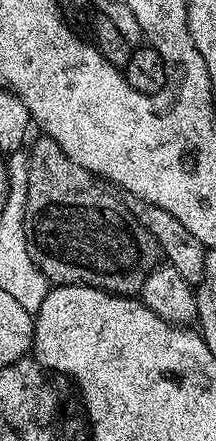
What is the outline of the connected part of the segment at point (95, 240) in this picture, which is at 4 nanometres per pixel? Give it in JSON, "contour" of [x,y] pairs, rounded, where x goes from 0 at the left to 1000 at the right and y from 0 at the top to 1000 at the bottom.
{"contour":[[[204,306],[176,308],[176,313],[176,320],[125,338],[134,354],[134,413],[125,415],[125,460],[116,465],[116,503],[106,506],[106,524],[120,533],[125,576],[134,576],[157,592],[162,605],[176,608],[250,649],[398,646],[403,651],[472,655],[500,664],[542,664],[556,673],[611,673],[648,667],[681,624],[736,599],[727,546],[620,497],[593,463],[583,463],[574,454],[556,456],[556,451],[537,447],[546,440],[528,435],[491,413],[435,401],[426,392],[407,392],[384,379],[366,379],[366,370],[310,361],[292,333],[273,333],[273,324],[255,324],[255,315]]]}

